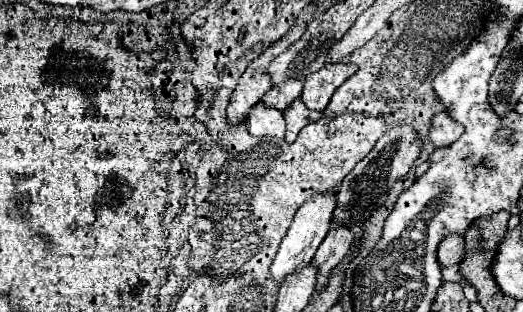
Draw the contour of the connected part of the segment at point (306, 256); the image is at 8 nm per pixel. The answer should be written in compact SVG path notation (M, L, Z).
M337 191L317 193L315 197L307 199L299 207L299 211L297 211L297 215L295 215L295 219L293 219L293 223L291 223L287 235L285 235L285 239L281 241L279 253L277 253L277 257L275 257L273 265L271 265L271 275L273 275L273 279L277 283L283 283L285 277L289 273L293 273L293 269L301 269L303 265L307 265L313 259L317 247L321 245L321 241L325 239L325 235L327 235L327 231L331 227L331 211L335 211L335 193Z

